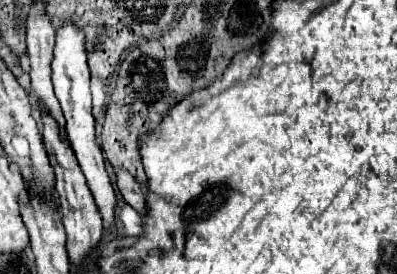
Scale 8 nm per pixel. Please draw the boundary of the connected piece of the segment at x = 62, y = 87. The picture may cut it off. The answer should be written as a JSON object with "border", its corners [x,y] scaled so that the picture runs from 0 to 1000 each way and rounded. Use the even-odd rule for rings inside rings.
{"border":[[[161,84],[141,106],[141,172],[136,172],[136,223],[131,223],[131,303],[136,339],[156,383],[161,427],[166,427],[166,478],[181,522],[181,544],[191,558],[191,580],[207,609],[207,631],[222,661],[222,682],[237,712],[237,734],[247,748],[247,770],[257,785],[257,807],[272,836],[292,836],[292,755],[297,719],[277,668],[277,646],[267,631],[257,544],[242,529],[237,500],[237,427],[232,427],[232,354],[227,354],[227,252],[217,230],[217,186],[212,186],[212,120],[186,99],[181,84]]]}

